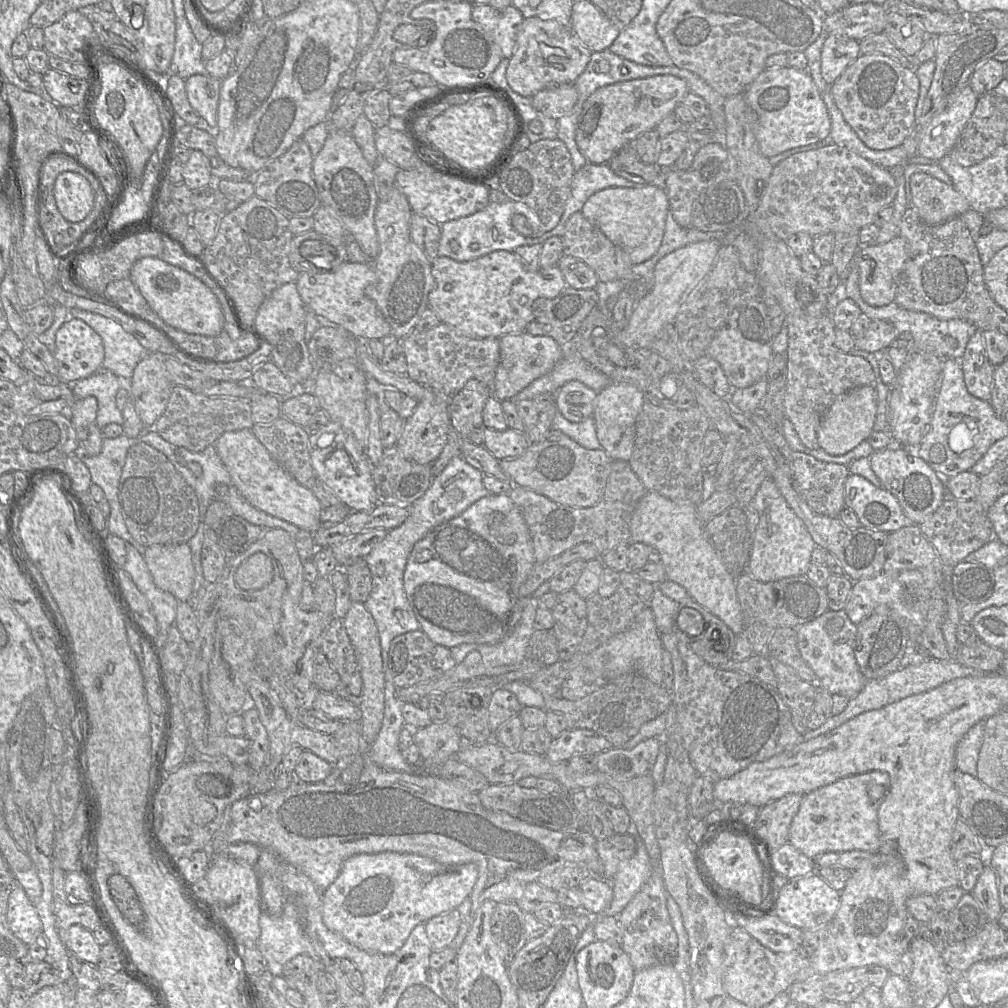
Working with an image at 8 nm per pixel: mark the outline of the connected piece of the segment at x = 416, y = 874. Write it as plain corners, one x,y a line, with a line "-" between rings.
380,852
349,857
335,881
322,892
321,913
325,926
358,948
384,955
399,950
411,931
431,918
447,913
470,895
478,878
474,863
445,865
411,853

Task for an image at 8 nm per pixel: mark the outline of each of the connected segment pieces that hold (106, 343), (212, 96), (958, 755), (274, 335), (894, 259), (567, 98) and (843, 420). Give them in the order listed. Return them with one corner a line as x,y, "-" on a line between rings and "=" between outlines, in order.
78,308
70,309
70,315
87,323
102,338
102,367
116,374
124,382
129,382
137,364
149,352
112,319
=
207,74
185,79
186,94
191,106
212,128
217,128
221,84
222,80
=
986,720
973,725
959,741
955,752
956,770
976,777
977,761
982,745
=
286,283
275,289
263,301
254,323
255,333
271,346
271,361
294,384
304,382
316,372
308,351
308,343
305,341
306,310
296,283
=
900,235
883,244
863,247
859,287
866,303
885,306
895,301
898,277
907,254
907,243
=
574,83
552,85
531,97
534,109
554,120
569,114
577,101
578,93
=
862,386
837,396
817,429
819,448
831,455
843,455
851,451
874,431
876,413
877,394
873,386

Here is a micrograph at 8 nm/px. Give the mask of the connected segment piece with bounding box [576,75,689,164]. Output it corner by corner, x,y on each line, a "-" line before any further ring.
654,75
597,89
584,103
576,142
588,162
607,164
627,143
656,129
659,122
681,103
689,91
686,81
674,75

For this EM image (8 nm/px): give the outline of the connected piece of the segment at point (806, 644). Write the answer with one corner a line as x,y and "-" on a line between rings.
828,610
797,627
797,646
802,658
814,671
820,685
832,695
838,694
852,699
868,682
860,672
855,658
857,627
844,610

